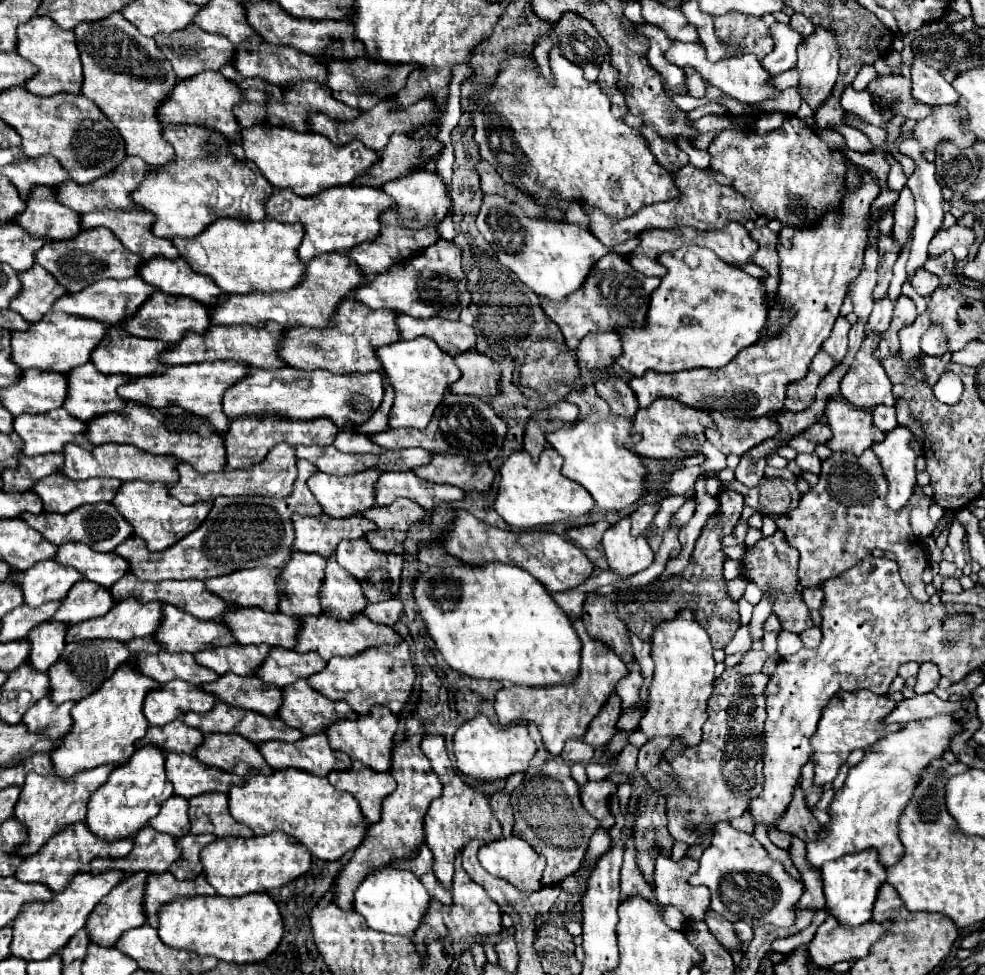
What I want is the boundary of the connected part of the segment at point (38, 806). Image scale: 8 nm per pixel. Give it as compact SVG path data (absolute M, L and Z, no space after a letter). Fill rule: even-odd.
M98 766L96 770L86 770L84 774L76 774L72 782L64 782L64 778L56 778L56 774L48 774L48 778L40 774L28 774L20 800L16 802L16 808L14 808L14 818L28 828L28 844L20 848L20 854L22 856L36 854L50 836L58 834L62 828L70 824L86 820L88 800L92 792L96 792L106 782L108 774L114 768L116 766Z

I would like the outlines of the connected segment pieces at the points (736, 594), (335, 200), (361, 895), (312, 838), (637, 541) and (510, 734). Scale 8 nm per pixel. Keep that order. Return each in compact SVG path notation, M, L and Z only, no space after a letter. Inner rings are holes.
M740 576L736 578L736 580L730 580L730 582L726 582L726 588L728 588L728 596L730 596L730 600L732 602L738 602L740 598L742 598L742 594L744 594L744 590L746 590L746 580L742 580Z
M334 186L334 188L328 188L320 194L314 194L312 198L304 198L304 196L298 196L294 194L292 190L280 190L276 194L272 194L272 198L266 202L266 212L270 218L278 220L278 222L302 222L304 224L304 240L298 248L298 256L300 260L306 264L310 262L312 258L316 258L318 254L324 254L324 252L346 252L362 242L370 242L374 238L378 238L380 234L380 214L394 208L396 202L392 202L392 198L388 194L384 194L382 190L378 188L370 188L370 186Z
M386 866L380 872L370 874L356 890L356 900L354 908L366 918L366 924L372 930L386 932L386 934L398 934L398 936L408 936L410 940L414 938L426 910L430 904L430 896L422 882L406 870L396 870L392 866Z
M276 770L270 776L256 774L252 778L246 778L246 786L232 786L228 792L230 802L230 814L240 822L246 824L256 836L264 836L268 832L280 830L288 836L302 842L316 858L320 860L338 860L346 852L356 850L366 838L366 822L364 814L360 814L360 804L352 798L352 794L336 790L326 778L302 772L302 770Z
M622 518L604 534L602 548L608 558L610 570L620 576L632 576L648 568L654 560L654 552L648 546L646 538L634 538L630 534L630 518Z
M478 716L466 722L464 726L460 726L454 734L456 764L458 764L458 770L468 778L494 782L494 780L508 778L512 774L524 774L534 754L536 754L536 744L528 734L526 724L496 728L492 722L488 722L486 716Z

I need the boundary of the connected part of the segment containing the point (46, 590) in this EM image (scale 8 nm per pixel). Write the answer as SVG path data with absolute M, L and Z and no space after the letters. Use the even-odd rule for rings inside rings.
M44 560L26 572L14 574L16 582L24 590L24 602L28 606L42 606L50 600L60 600L68 590L84 576L72 566L60 566L56 560Z

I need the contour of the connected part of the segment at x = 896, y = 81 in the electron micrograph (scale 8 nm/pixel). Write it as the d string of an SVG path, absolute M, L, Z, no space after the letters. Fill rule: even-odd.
M894 74L880 76L876 82L872 82L868 86L868 90L874 94L874 100L876 100L876 96L880 98L882 106L888 100L894 102L896 104L896 112L904 114L906 118L922 120L934 110L932 106L916 102L912 98L912 82L910 82L910 78L904 78L904 76L894 76Z

